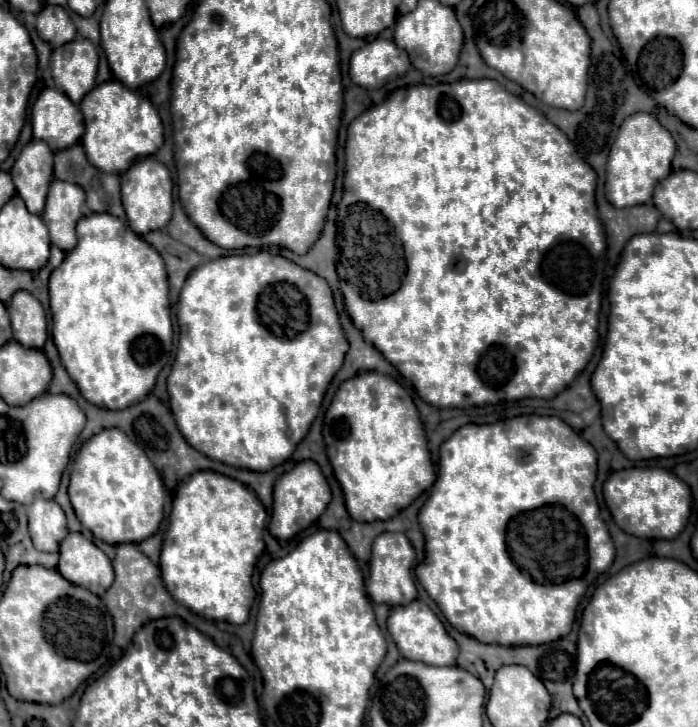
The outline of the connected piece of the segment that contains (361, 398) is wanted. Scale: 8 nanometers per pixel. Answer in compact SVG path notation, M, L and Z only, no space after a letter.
M360 373L352 379L346 379L324 417L324 441L338 483L342 485L348 513L356 521L378 521L390 519L398 511L406 509L420 493L432 487L436 473L428 453L426 433L420 421L420 415L398 381L382 373Z

